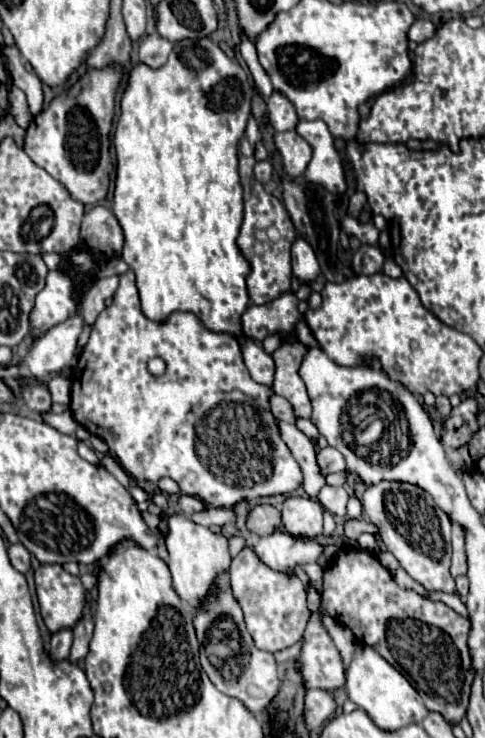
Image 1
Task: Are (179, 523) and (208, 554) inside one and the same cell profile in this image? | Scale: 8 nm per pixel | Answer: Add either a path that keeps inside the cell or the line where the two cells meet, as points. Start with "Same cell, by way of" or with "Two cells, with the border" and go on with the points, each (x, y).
Same cell, by way of (191, 541)

